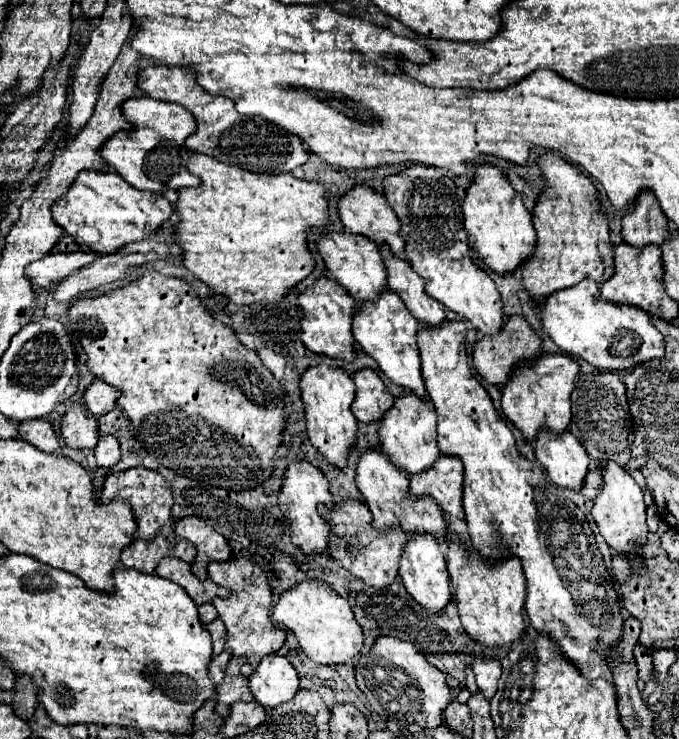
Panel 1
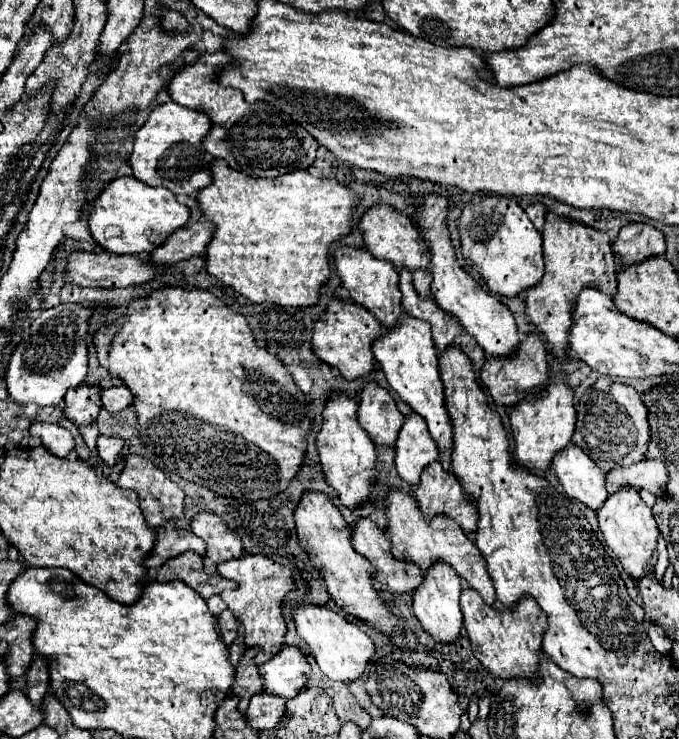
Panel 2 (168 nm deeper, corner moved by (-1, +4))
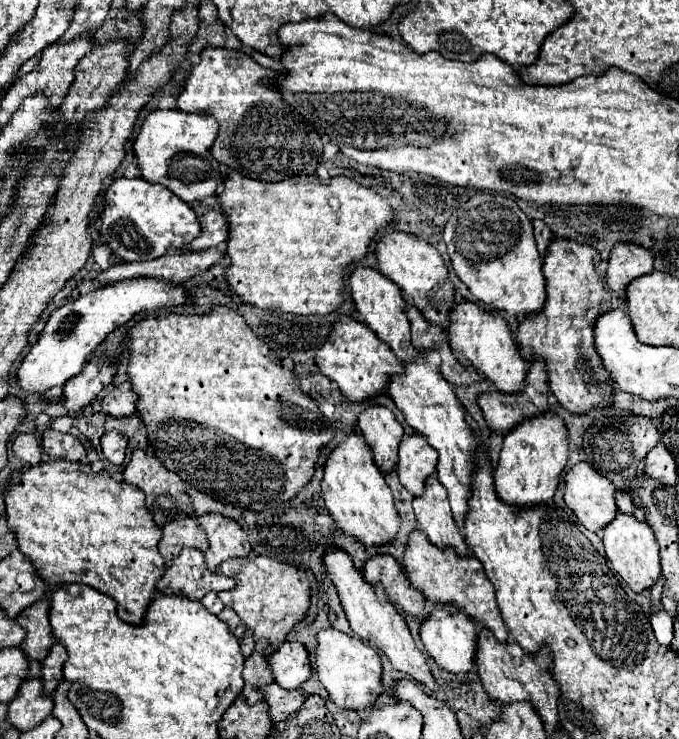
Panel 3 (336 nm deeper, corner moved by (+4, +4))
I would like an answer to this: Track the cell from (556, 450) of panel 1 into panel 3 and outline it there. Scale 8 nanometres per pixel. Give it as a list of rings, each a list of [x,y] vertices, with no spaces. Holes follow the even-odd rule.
[[[586,462],[576,464],[568,474],[566,474],[566,490],[564,490],[564,502],[566,506],[574,512],[574,516],[578,518],[578,522],[590,530],[590,532],[600,532],[606,528],[606,524],[610,524],[610,520],[614,520],[614,516],[618,514],[616,502],[614,502],[614,492],[616,486],[602,474],[598,474],[592,466],[588,466]]]

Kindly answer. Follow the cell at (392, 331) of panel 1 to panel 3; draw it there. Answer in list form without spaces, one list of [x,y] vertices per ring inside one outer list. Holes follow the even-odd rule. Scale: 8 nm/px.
[[[436,350],[418,352],[414,364],[404,364],[404,372],[394,376],[388,386],[390,398],[396,402],[398,410],[404,414],[408,426],[426,436],[428,444],[440,454],[438,458],[438,480],[448,492],[452,514],[456,524],[462,528],[464,518],[468,514],[468,500],[472,490],[472,474],[474,474],[474,456],[478,450],[478,438],[474,424],[468,418],[468,412],[458,402],[452,386],[440,374],[440,356]]]

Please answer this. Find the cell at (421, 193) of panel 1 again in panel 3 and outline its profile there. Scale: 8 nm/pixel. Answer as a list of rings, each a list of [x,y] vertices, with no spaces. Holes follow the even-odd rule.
[[[460,302],[450,312],[448,340],[450,340],[450,348],[454,350],[462,366],[474,368],[476,372],[484,374],[498,392],[518,394],[522,390],[528,366],[524,358],[518,354],[518,346],[512,340],[510,326],[502,316],[482,314],[482,310],[476,304]]]

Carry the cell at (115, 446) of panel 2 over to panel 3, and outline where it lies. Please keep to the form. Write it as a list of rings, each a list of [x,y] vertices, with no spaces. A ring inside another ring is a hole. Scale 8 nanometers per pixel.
[[[110,430],[110,432],[106,432],[102,436],[102,452],[116,466],[122,466],[124,464],[126,444],[128,444],[128,438],[124,434],[116,432],[116,430]]]

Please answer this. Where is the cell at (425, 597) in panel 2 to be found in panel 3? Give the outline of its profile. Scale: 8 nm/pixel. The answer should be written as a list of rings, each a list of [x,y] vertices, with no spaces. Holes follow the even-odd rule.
[[[436,606],[434,612],[422,622],[422,626],[420,626],[420,638],[424,642],[426,652],[446,672],[468,674],[468,672],[474,670],[478,626],[476,626],[474,620],[468,620],[466,614],[462,614],[462,612],[450,612],[446,606]]]

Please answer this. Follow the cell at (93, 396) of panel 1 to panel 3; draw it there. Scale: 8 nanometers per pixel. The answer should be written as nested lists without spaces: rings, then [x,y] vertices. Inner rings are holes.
[[[128,390],[124,392],[124,398],[114,398],[114,400],[102,400],[102,410],[104,414],[110,414],[114,418],[128,418],[136,414],[136,400],[138,396]]]

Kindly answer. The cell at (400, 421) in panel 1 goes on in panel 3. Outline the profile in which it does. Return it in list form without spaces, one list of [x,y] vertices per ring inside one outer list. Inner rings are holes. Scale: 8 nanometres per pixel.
[[[412,434],[400,442],[398,478],[400,484],[414,496],[420,496],[426,478],[436,472],[438,452],[426,442],[424,436]]]

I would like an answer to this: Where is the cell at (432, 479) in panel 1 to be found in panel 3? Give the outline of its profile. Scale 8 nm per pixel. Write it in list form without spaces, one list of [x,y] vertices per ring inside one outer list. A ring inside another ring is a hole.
[[[436,474],[426,480],[424,494],[414,498],[414,514],[420,530],[428,536],[434,546],[438,546],[440,550],[452,548],[456,556],[468,554],[464,536],[454,522],[446,490],[438,482]]]

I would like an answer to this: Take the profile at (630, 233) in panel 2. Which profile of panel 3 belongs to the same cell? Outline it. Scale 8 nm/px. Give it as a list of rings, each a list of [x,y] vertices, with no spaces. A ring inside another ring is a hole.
[[[618,244],[608,260],[606,282],[618,294],[618,298],[626,298],[626,288],[630,280],[652,272],[654,256],[646,248],[638,248],[636,244]]]

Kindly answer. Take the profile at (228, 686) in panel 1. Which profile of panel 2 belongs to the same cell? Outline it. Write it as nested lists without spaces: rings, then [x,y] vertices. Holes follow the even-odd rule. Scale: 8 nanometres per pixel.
[[[241,666],[237,672],[235,672],[235,682],[233,682],[233,688],[231,688],[231,694],[239,698],[239,712],[245,712],[247,704],[249,704],[249,698],[259,694],[263,690],[263,684],[261,684],[261,676],[257,672],[257,666]]]

